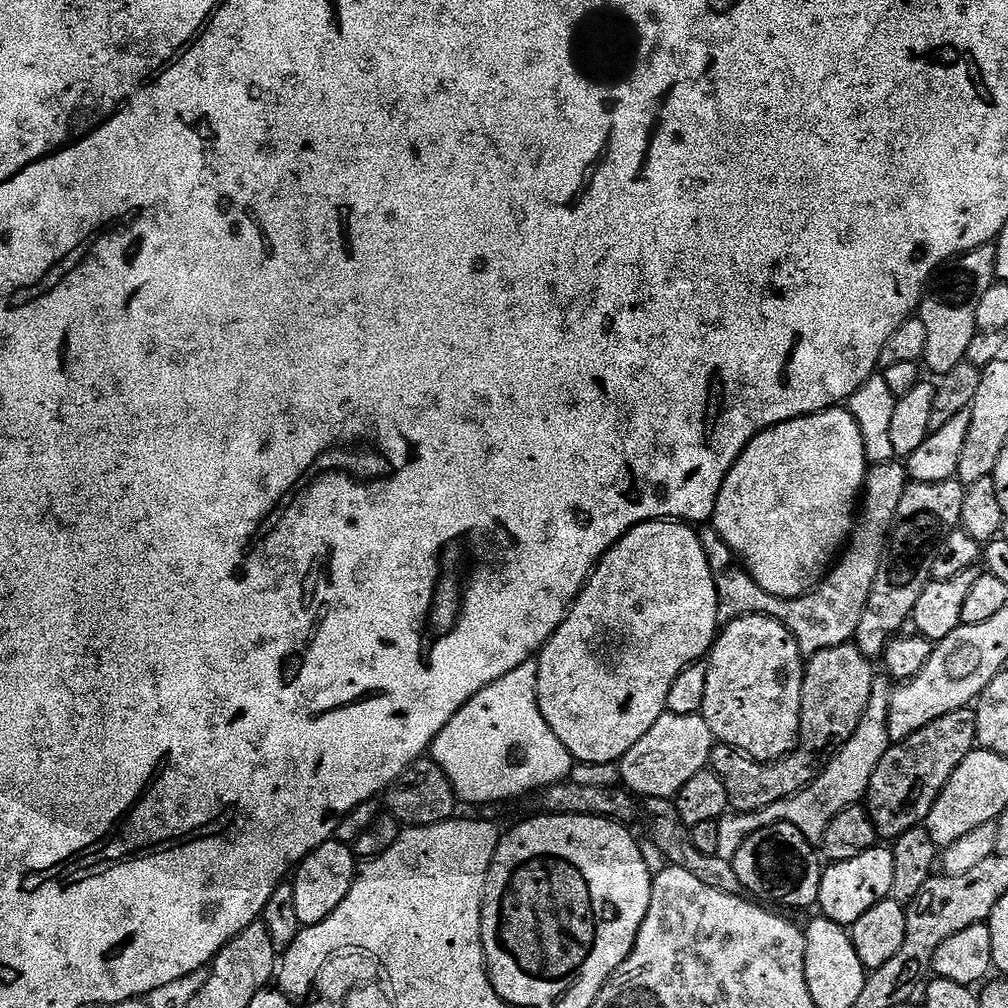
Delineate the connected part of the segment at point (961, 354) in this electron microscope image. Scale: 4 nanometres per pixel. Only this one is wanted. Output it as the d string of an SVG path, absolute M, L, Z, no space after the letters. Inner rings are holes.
M995 243L983 244L981 248L975 248L973 252L962 252L959 256L953 256L944 264L938 265L928 279L924 290L924 296L920 299L918 318L922 326L926 326L926 350L923 363L936 378L946 376L954 366L967 361L970 342L976 337L976 307L982 302L982 294L990 290L990 286L997 283L996 278L996 246Z

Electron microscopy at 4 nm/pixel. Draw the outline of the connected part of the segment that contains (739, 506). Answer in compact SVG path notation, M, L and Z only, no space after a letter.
M847 407L827 408L824 412L815 412L809 416L775 424L765 432L759 432L744 447L742 454L726 474L726 478L722 482L722 490L718 494L716 509L710 521L711 527L715 528L716 533L723 538L726 546L730 546L730 550L736 556L737 561L752 575L754 582L758 582L758 586L762 586L762 590L766 590L766 594L774 594L781 598L802 596L824 579L830 565L837 559L838 553L851 537L854 531L854 517L858 512L858 501L861 499L864 490L864 478L868 474L869 467L866 458L866 446L862 442L862 430L858 430L858 422L854 422L854 418L848 412Z

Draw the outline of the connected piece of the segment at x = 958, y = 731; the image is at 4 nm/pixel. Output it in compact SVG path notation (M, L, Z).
M971 707L954 710L930 722L930 726L922 726L910 738L889 746L870 778L866 797L877 837L884 842L895 842L906 830L921 827L962 758L976 747L976 713Z

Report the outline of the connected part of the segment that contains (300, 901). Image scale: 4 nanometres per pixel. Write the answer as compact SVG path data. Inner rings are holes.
M327 840L315 848L307 858L301 860L294 869L292 880L292 912L296 915L297 925L309 928L334 914L342 906L342 898L350 894L358 871L358 857L349 845L341 840Z

